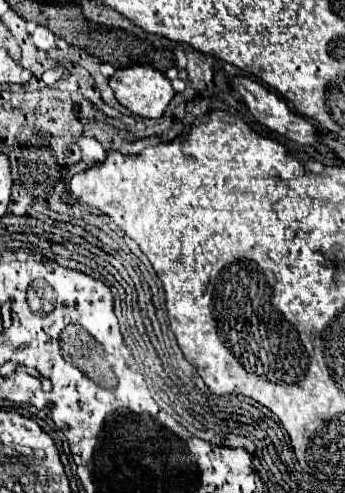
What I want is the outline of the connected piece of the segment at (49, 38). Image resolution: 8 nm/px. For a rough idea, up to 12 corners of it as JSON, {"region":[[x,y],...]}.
{"region":[[37,26],[33,42],[39,50],[55,48],[55,34]]}

